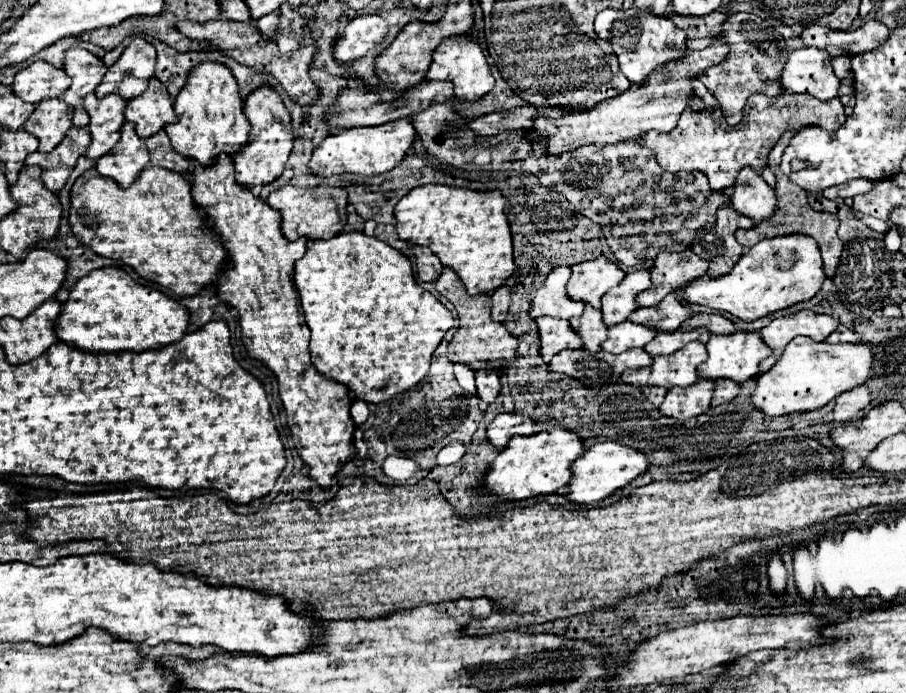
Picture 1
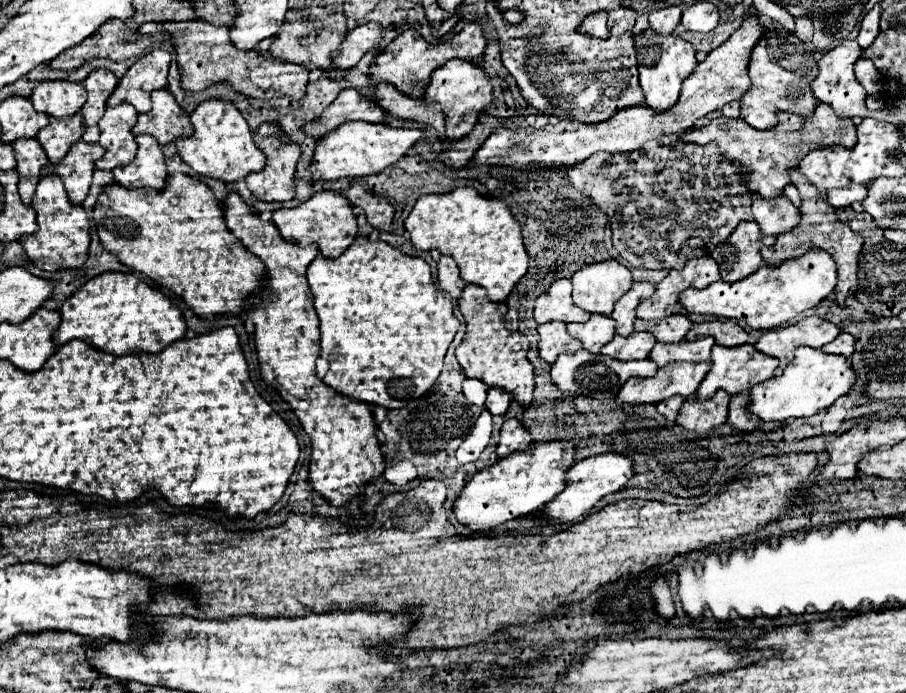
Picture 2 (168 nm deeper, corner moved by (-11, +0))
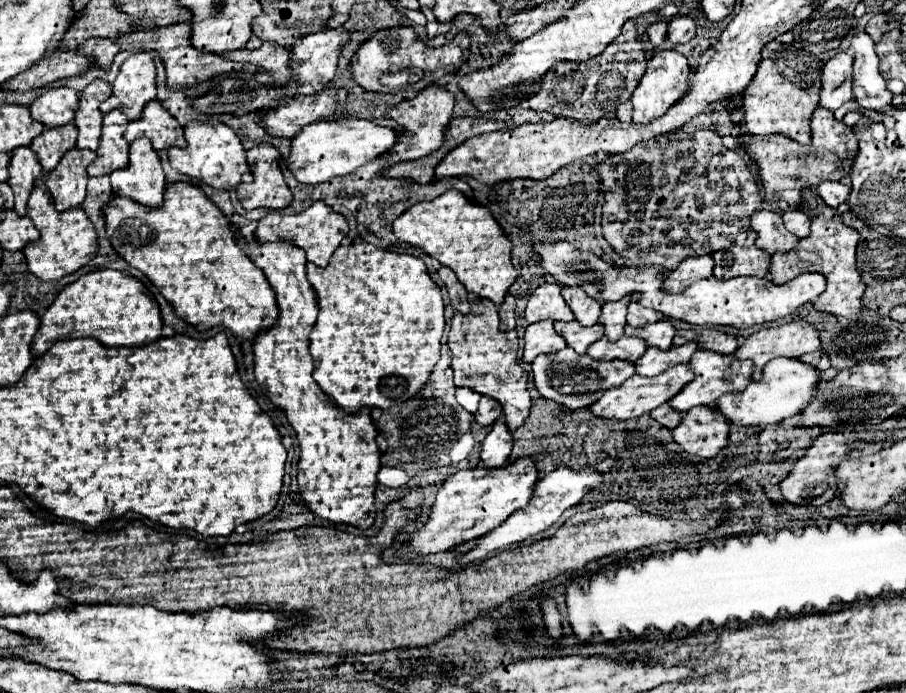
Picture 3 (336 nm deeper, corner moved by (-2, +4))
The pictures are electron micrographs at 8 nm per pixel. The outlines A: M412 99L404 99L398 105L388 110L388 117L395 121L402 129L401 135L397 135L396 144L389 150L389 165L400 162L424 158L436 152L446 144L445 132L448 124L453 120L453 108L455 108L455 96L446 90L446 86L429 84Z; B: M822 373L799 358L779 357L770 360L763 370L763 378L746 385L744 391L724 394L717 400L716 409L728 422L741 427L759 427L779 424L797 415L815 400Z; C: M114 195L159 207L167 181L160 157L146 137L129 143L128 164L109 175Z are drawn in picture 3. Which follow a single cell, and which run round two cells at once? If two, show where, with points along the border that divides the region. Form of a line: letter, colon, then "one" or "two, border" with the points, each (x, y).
A: one
B: one
C: one

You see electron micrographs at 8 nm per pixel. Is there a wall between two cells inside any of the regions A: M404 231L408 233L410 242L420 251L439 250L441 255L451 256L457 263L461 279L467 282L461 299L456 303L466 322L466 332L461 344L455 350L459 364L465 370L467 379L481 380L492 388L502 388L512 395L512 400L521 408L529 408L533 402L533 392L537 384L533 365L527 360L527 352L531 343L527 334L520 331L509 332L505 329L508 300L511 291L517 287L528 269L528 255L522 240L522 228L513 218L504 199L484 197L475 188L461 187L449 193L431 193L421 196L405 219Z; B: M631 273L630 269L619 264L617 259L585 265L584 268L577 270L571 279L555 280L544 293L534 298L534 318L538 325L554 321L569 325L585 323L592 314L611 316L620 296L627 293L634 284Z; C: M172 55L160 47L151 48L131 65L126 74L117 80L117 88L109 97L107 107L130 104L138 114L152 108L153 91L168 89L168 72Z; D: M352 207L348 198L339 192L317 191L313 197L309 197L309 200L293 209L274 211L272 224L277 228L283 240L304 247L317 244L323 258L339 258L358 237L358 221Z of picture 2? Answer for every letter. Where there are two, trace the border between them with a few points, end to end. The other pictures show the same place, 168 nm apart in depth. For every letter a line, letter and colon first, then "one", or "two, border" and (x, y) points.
A: two, border (468, 284), (481, 286), (492, 301), (502, 301), (505, 303)
B: two, border (571, 279), (572, 301), (591, 314)
C: one
D: one

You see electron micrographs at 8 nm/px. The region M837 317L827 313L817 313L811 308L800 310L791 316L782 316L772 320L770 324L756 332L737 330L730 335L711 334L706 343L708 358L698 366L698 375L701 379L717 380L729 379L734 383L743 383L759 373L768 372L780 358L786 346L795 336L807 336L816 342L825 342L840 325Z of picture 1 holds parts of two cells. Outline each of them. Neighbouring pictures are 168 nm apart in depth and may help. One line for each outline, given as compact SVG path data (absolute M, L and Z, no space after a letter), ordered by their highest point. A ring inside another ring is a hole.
M811 308L800 310L791 316L782 316L759 330L762 340L772 350L772 354L761 361L759 373L768 372L780 358L786 346L795 336L807 336L816 342L825 342L840 325L837 317L827 313L817 313Z
M737 330L730 335L711 334L706 345L708 358L698 366L698 375L701 379L717 380L729 379L734 383L743 383L759 375L761 361L772 354L770 346L762 340L759 331L746 332Z

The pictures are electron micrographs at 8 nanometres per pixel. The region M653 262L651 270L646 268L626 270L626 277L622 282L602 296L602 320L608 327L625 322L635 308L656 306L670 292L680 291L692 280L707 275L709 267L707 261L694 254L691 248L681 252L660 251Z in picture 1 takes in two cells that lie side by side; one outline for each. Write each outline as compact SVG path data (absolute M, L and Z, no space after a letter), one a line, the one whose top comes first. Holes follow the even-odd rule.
M689 248L681 252L660 251L652 266L651 288L638 295L639 307L654 307L670 292L680 291L692 280L707 275L708 263Z
M632 268L626 270L626 277L602 296L602 320L609 327L625 322L639 308L638 295L651 288L652 279L650 269Z

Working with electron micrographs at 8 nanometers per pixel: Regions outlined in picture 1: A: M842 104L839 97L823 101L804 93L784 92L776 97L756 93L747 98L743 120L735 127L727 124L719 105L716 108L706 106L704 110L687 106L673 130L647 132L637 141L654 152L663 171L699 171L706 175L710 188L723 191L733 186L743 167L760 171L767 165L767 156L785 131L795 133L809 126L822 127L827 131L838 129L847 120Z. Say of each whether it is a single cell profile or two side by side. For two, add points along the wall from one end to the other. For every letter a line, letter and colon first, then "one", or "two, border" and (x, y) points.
A: one

